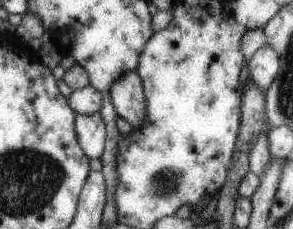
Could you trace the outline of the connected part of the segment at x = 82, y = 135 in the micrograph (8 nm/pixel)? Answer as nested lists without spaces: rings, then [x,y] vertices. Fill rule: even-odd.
[[[98,112],[90,115],[76,115],[74,129],[77,132],[77,142],[85,156],[89,159],[99,159],[104,148],[104,122]]]

